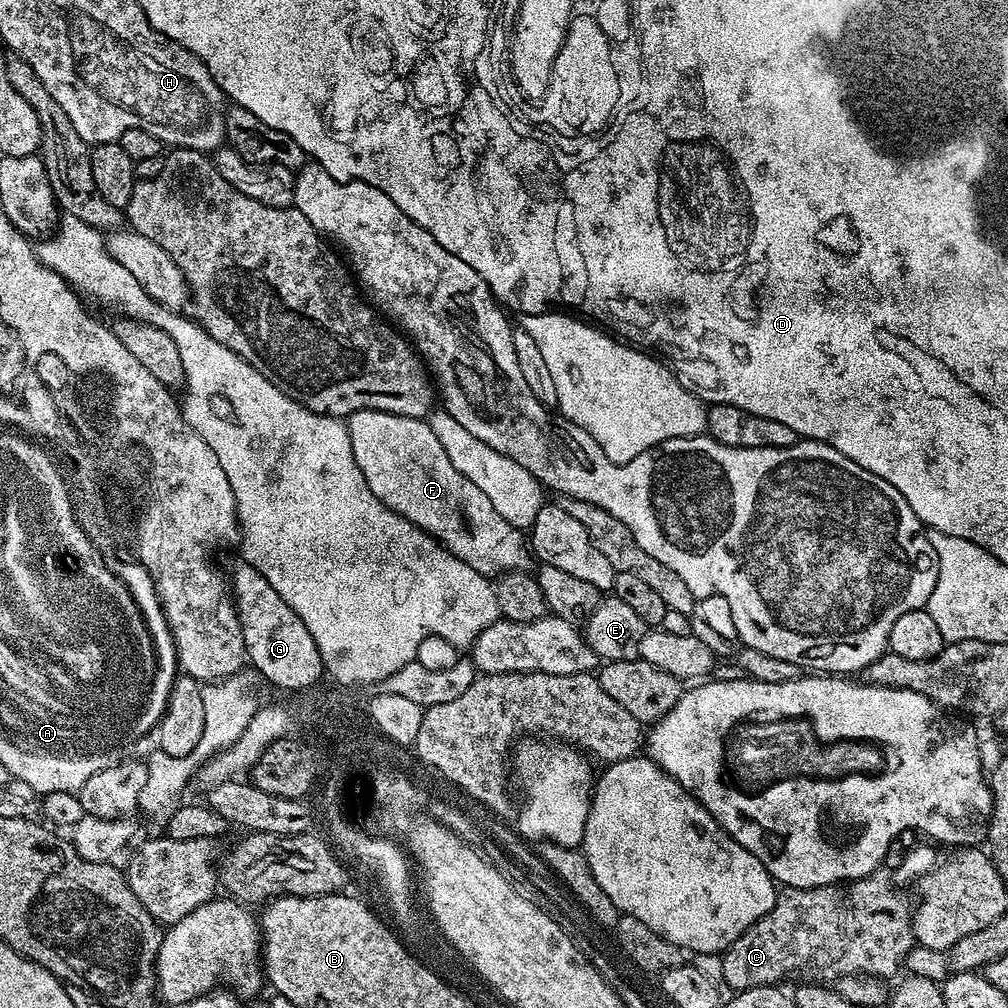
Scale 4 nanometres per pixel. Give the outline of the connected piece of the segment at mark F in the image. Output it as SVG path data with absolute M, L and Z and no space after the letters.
M362 410L347 417L346 423L354 462L358 470L362 470L362 478L366 478L366 486L374 498L378 498L378 502L423 530L478 574L495 578L501 572L519 572L529 567L530 544L525 533L510 526L510 522L506 522L506 518L502 518L502 514L490 506L490 498L486 498L486 494L482 494L482 490L478 490L478 486L466 478L466 474L454 470L454 462L450 462L450 457L442 450L442 442L427 419L411 420L409 416L399 416L393 412Z

